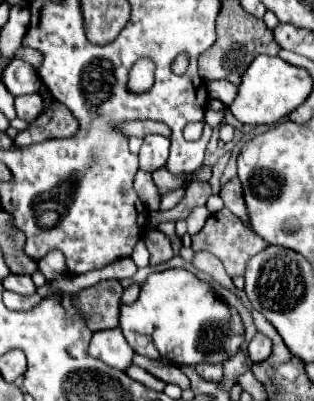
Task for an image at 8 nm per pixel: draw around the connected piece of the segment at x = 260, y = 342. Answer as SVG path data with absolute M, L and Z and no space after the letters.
M257 333L257 335L251 339L251 343L249 343L249 347L247 347L247 353L249 353L249 357L251 357L253 363L265 361L265 359L271 355L271 339L265 337L263 333Z

